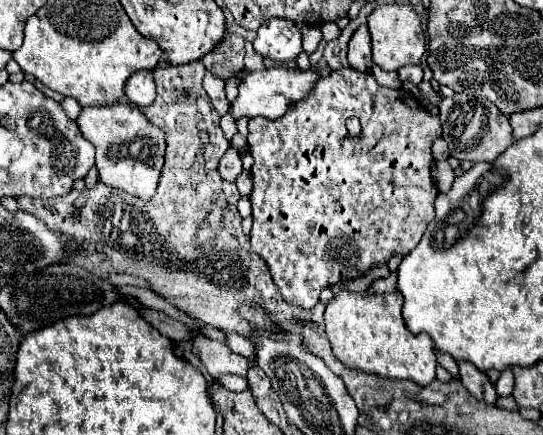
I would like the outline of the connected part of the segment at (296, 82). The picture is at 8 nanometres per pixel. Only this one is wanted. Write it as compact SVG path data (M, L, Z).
M318 61L314 67L310 67L308 71L300 71L300 69L286 69L286 67L276 67L276 69L264 69L264 71L254 71L246 77L246 81L242 81L240 85L240 93L238 99L232 105L232 115L234 119L240 117L266 117L266 119L278 119L286 113L286 109L290 107L290 103L294 101L302 101L302 97L308 97L318 79L320 79L320 69L326 67L326 61Z

